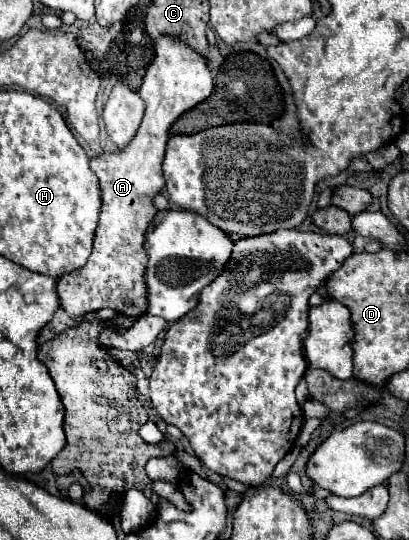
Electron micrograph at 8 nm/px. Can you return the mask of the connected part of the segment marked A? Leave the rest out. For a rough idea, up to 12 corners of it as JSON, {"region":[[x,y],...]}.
{"region":[[155,44],[131,146],[91,158],[93,252],[57,282],[71,318],[147,312],[147,226],[169,130],[209,98],[207,60]]}

